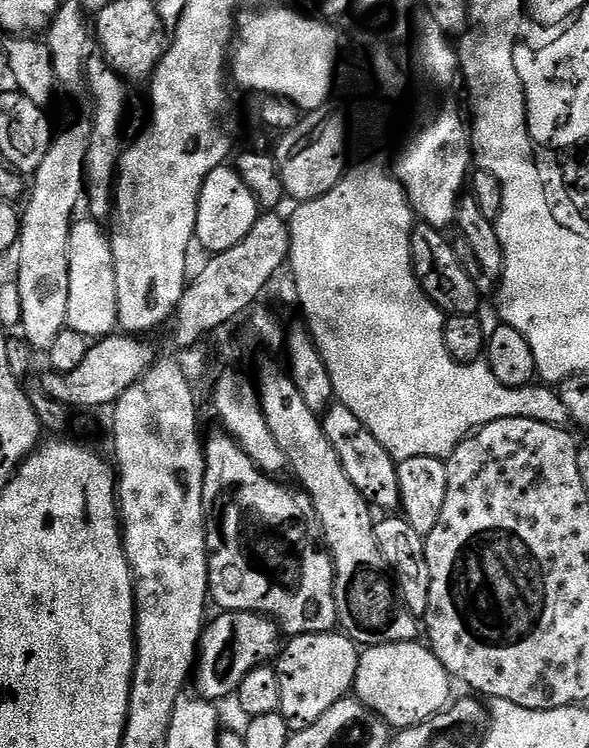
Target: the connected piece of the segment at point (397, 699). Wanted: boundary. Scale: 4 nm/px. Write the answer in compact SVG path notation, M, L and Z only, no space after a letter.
M374 644L360 653L354 685L355 699L396 730L426 722L437 712L443 712L453 699L453 677L448 675L446 666L442 666L431 647L421 644Z

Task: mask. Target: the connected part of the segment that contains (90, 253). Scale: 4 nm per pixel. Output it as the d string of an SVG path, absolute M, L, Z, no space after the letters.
M91 218L77 219L70 230L68 243L68 328L85 338L101 338L117 331L116 295L112 289L114 284L114 266L112 265L112 246L99 223Z

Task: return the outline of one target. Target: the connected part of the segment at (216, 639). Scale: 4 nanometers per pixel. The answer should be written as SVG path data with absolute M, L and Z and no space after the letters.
M221 611L216 621L205 627L198 649L198 663L194 668L195 695L201 700L221 702L235 697L242 678L250 670L265 667L277 655L282 633L275 620L258 612Z

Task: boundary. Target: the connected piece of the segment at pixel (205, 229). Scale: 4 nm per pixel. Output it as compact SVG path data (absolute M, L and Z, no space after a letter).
M221 166L212 171L202 186L202 194L198 198L198 218L196 219L195 239L208 251L208 254L225 252L230 246L238 246L246 234L254 226L254 222L262 215L262 209L256 203L254 194L242 182L235 167Z

